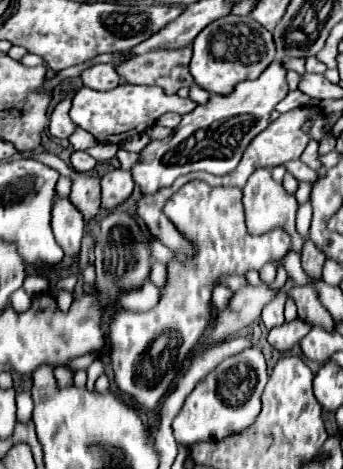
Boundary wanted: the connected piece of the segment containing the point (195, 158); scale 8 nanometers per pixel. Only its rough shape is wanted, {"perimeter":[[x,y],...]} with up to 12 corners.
{"perimeter":[[280,62],[210,94],[131,169],[143,194],[234,172],[288,94]]}

